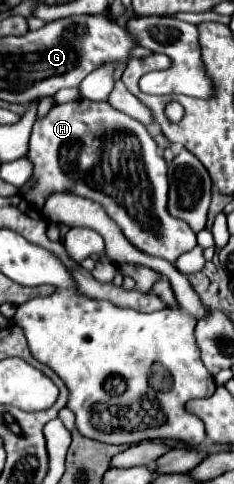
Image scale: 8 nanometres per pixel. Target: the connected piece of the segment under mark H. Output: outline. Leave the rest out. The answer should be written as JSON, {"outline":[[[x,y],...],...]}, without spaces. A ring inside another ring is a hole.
{"outline":[[[73,101],[55,105],[43,119],[35,121],[25,159],[33,163],[31,187],[25,199],[41,209],[53,193],[75,193],[97,201],[119,225],[133,247],[151,257],[175,263],[179,255],[191,251],[197,241],[191,227],[167,215],[167,163],[159,155],[157,143],[143,123],[113,109],[109,103]],[[103,157],[121,157],[121,183],[107,183],[101,175]]]}

